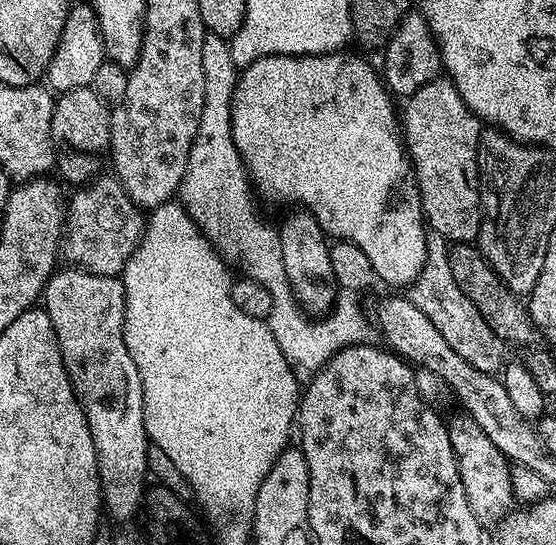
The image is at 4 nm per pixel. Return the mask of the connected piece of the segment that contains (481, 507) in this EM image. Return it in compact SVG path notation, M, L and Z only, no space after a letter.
M458 412L454 419L449 419L446 431L448 440L452 440L452 452L460 470L460 484L464 484L464 496L468 496L468 508L472 508L483 527L493 527L511 513L516 502L510 475L512 463L503 456L500 448L496 448L496 444L492 444L492 440L488 440L488 436L484 436L484 428L480 428L480 424L465 412Z

